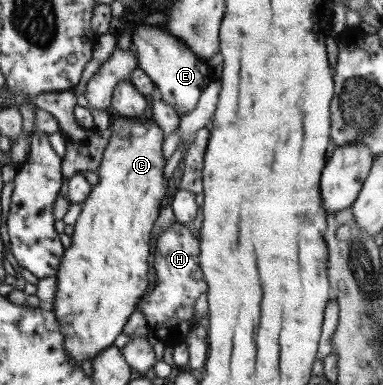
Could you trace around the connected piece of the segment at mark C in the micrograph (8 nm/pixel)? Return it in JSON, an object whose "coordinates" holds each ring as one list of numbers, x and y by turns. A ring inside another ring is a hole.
{"coordinates":[[115,115,112,120,111,136,98,170,99,182,94,186,90,197,83,203,82,211,74,225,74,232,71,236,72,242,63,255,62,266,57,276,59,287,57,287,57,295,55,295,55,303,52,308,52,311,58,316,57,320,59,320,63,338,65,338,66,349,79,364,83,360,93,360,106,348,114,346,113,342,117,340,119,334,123,333,123,328,129,322,129,316,135,312,137,305,140,304,144,298,143,295,147,292,147,286,149,286,149,256,152,255,152,235,155,233,156,223,160,217,160,212,162,212,161,204,163,204,163,200,167,196,167,190,169,190,167,180,165,180,164,142,166,139,166,132,154,119,127,118]]}

